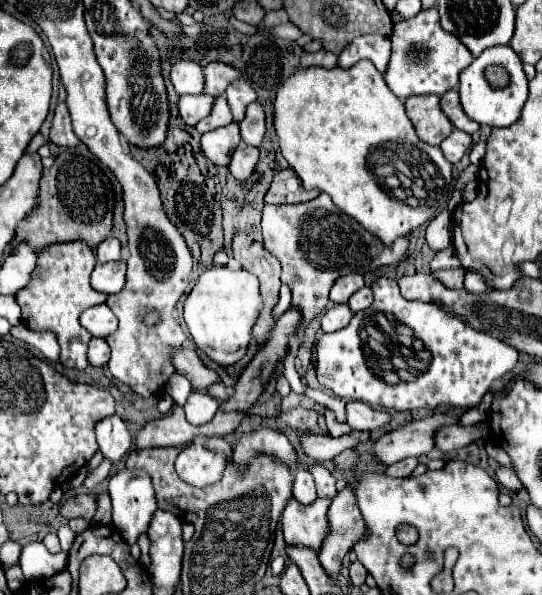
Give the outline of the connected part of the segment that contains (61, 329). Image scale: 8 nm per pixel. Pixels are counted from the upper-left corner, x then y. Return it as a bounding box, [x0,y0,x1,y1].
[17,242,107,370]

